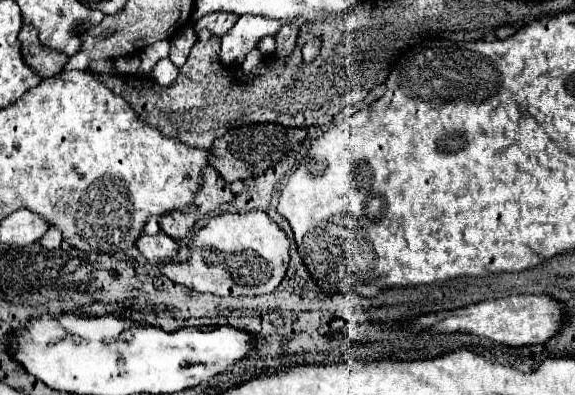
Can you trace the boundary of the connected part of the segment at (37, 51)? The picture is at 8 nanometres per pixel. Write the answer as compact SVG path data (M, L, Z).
M23 24L21 32L19 32L19 40L21 40L21 50L23 50L23 58L25 62L37 70L37 74L41 74L43 78L55 76L63 70L63 64L69 60L67 54L51 50L47 46L41 44L37 30L31 24Z

